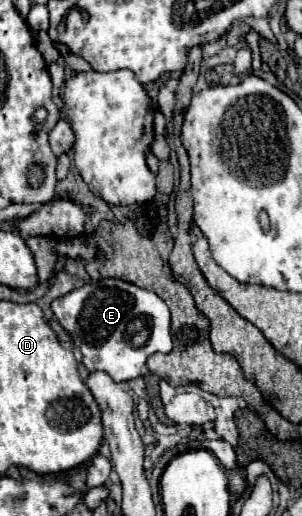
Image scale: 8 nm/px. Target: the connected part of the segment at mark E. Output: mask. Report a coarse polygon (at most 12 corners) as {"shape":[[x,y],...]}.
{"shape":[[101,280],[51,310],[85,370],[139,378],[173,348],[153,290]]}

